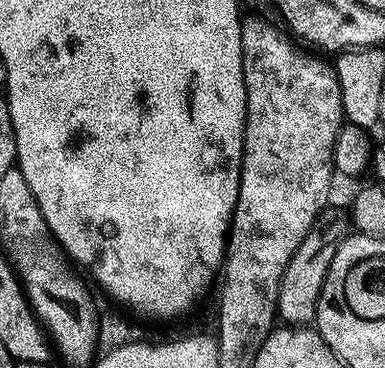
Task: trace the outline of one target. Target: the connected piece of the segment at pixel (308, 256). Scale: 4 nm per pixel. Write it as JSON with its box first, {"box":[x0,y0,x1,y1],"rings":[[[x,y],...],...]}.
{"box":[276,220,346,326],"rings":[[[328,220],[317,223],[302,238],[298,250],[294,250],[294,258],[286,266],[282,274],[282,282],[276,299],[276,310],[279,319],[288,326],[308,326],[316,319],[318,298],[322,294],[322,286],[326,282],[326,274],[330,270],[330,262],[334,262],[336,246],[344,239],[346,229],[340,220]]]}

